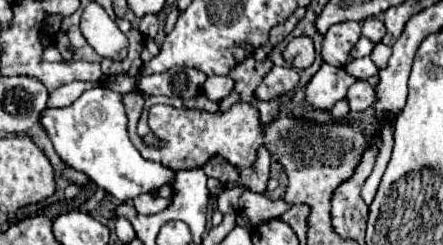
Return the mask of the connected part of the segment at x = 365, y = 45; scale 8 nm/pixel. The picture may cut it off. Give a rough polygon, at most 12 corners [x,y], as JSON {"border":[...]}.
{"border":[[367,37],[355,43],[351,49],[353,57],[365,57],[375,47]]}

